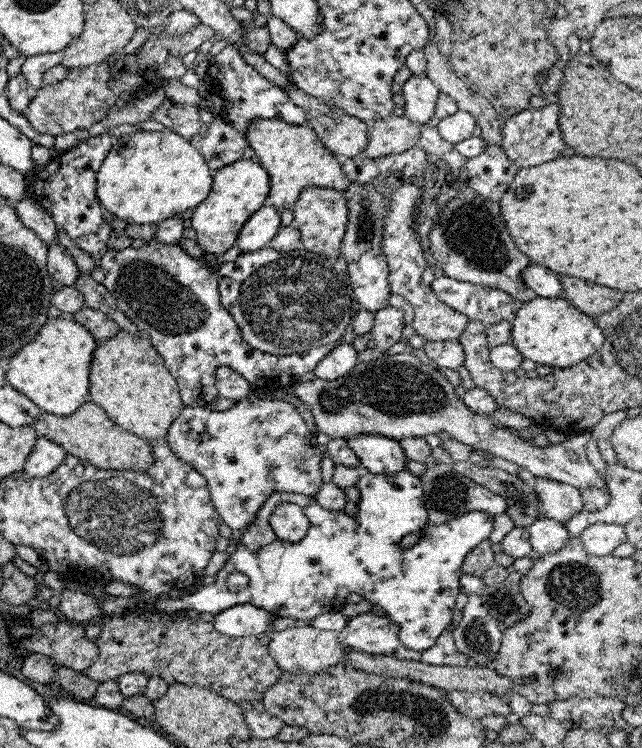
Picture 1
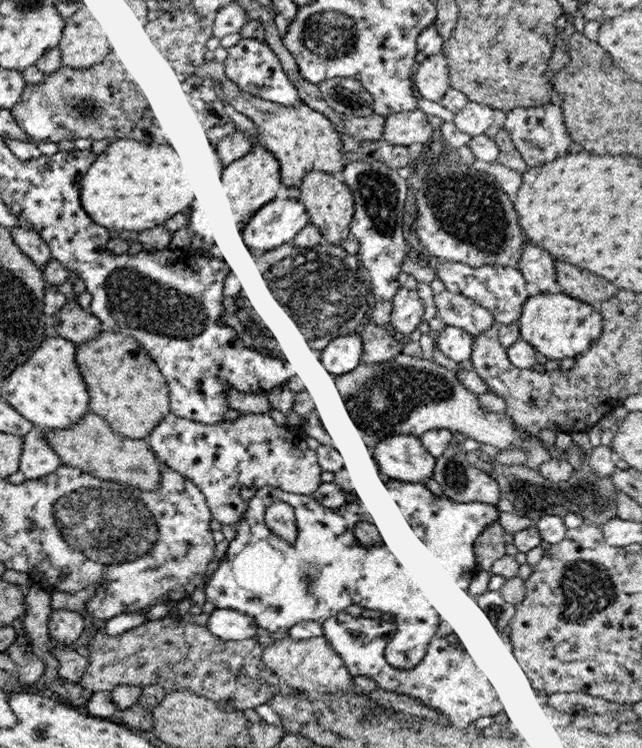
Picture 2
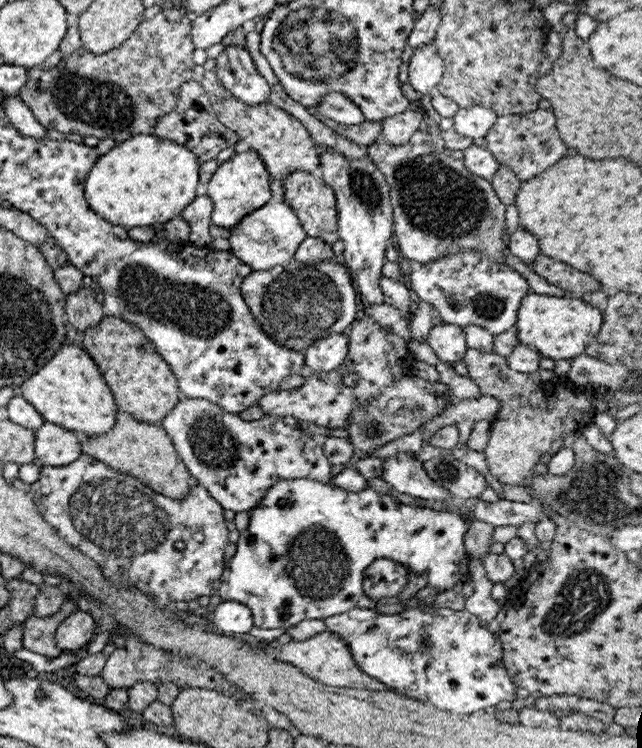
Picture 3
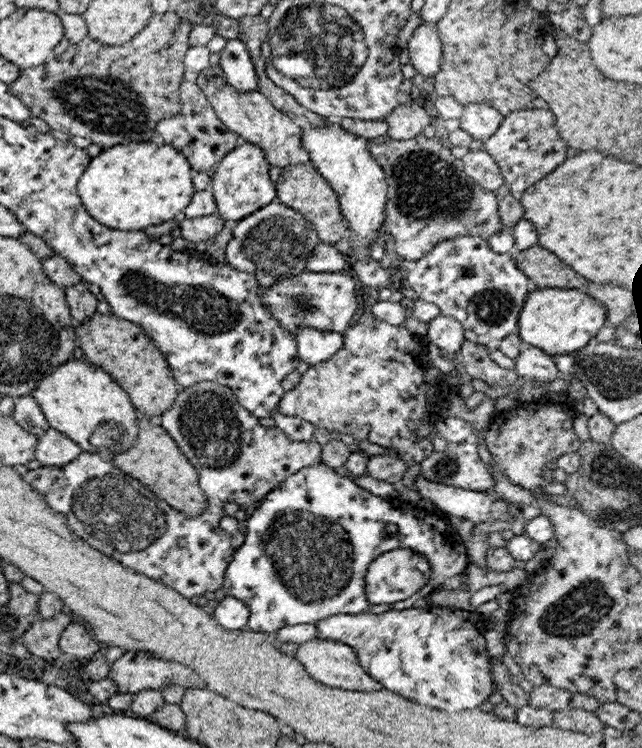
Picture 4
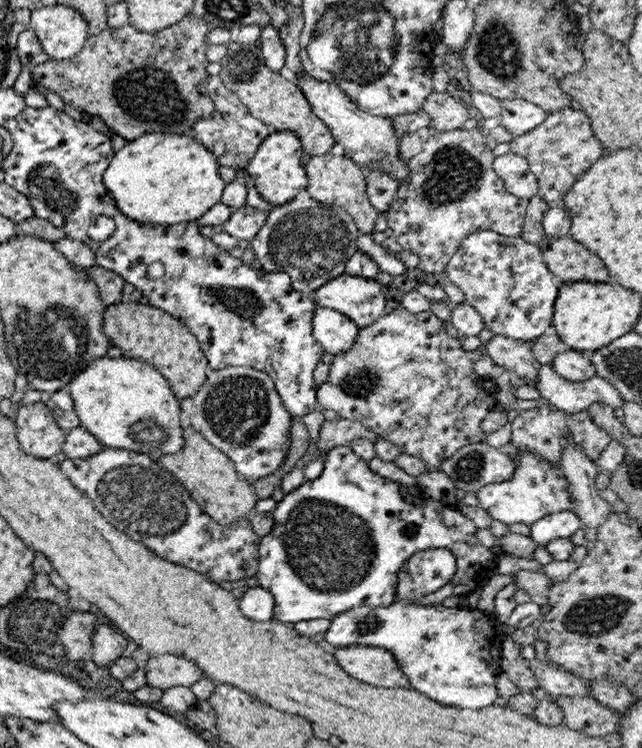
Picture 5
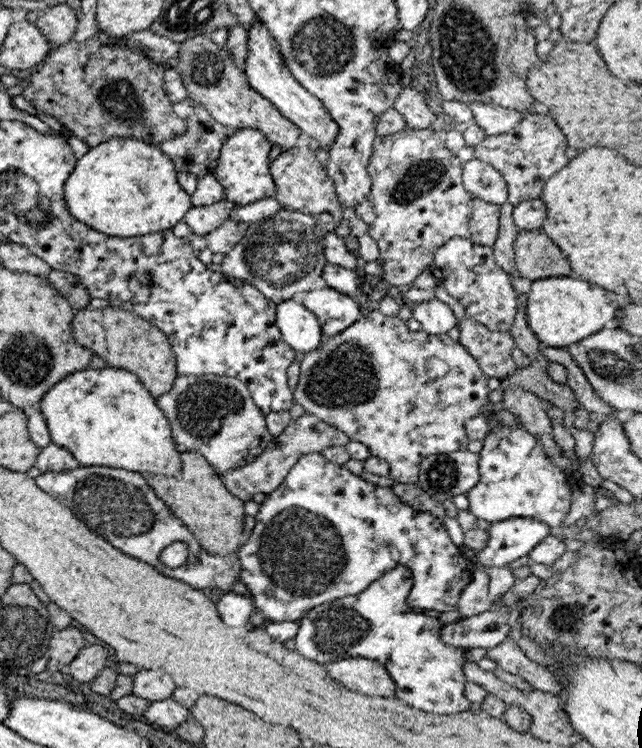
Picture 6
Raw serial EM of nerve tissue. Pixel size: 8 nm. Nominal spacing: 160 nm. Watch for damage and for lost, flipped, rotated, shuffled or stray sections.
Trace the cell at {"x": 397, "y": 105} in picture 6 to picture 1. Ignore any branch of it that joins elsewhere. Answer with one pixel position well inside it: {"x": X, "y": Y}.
{"x": 392, "y": 135}

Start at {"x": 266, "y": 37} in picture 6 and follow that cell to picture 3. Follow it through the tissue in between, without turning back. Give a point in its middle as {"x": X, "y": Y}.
{"x": 363, "y": 208}

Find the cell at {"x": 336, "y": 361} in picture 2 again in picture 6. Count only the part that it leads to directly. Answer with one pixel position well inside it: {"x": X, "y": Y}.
{"x": 299, "y": 329}

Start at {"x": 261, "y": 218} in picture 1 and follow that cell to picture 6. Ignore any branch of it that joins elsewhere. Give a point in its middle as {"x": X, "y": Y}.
{"x": 281, "y": 256}

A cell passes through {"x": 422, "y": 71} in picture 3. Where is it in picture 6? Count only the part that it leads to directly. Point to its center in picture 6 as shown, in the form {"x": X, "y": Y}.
{"x": 411, "y": 6}

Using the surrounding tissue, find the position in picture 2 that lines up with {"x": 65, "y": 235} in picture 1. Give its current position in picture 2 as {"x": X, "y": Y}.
{"x": 52, "y": 243}

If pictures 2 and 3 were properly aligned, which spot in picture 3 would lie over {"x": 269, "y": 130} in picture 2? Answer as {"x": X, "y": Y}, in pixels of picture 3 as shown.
{"x": 256, "y": 138}

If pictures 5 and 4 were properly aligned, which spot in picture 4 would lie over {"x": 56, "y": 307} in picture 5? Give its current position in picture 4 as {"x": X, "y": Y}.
{"x": 26, "y": 317}

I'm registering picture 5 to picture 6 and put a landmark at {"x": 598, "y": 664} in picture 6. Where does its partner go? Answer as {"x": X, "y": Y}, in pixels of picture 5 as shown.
{"x": 622, "y": 663}

